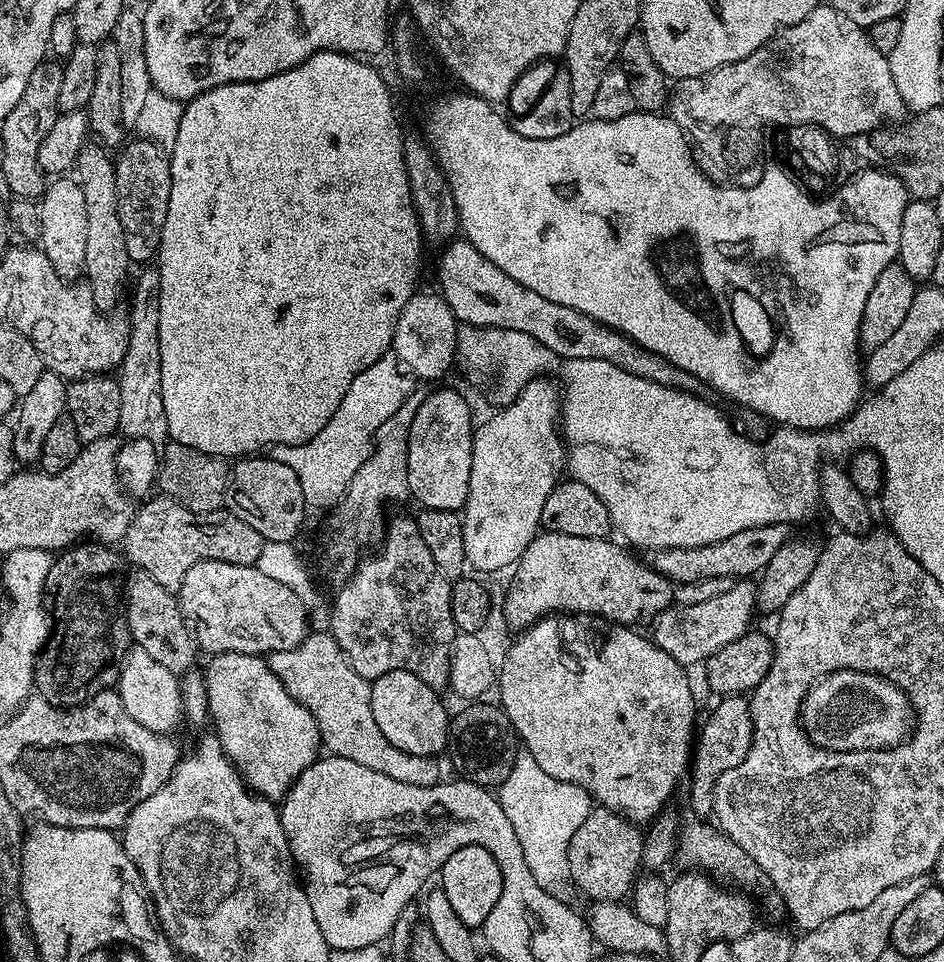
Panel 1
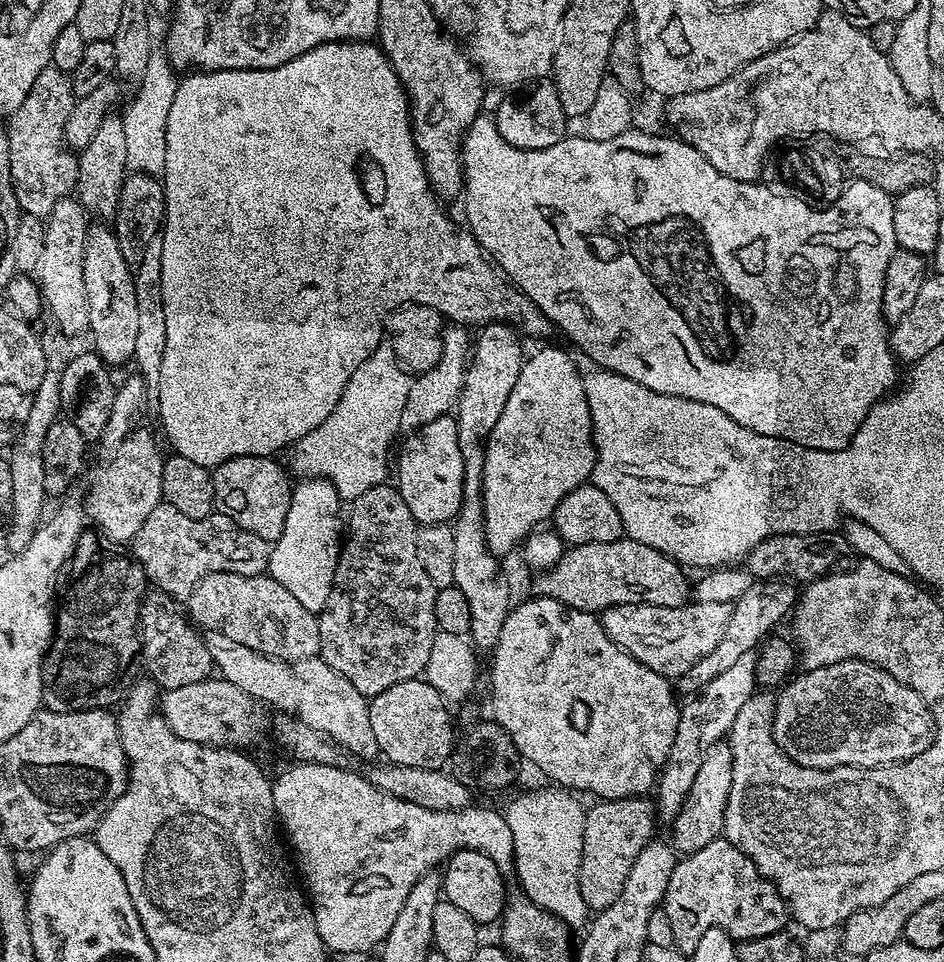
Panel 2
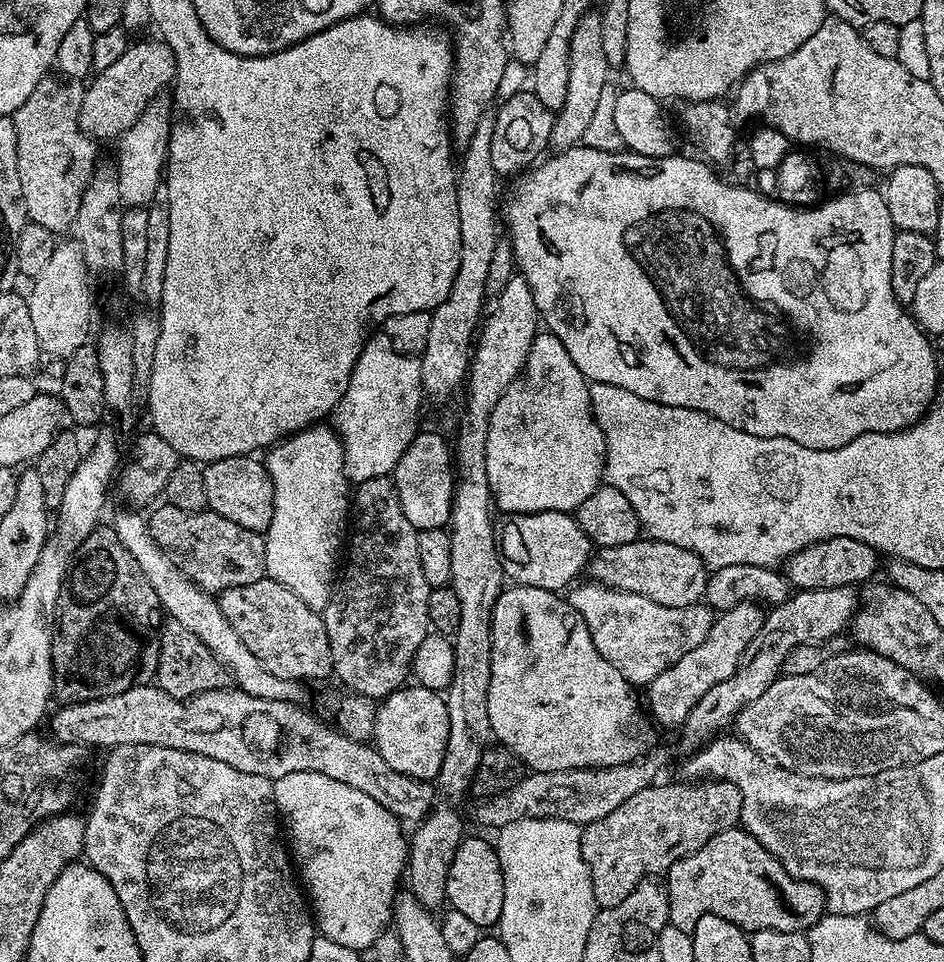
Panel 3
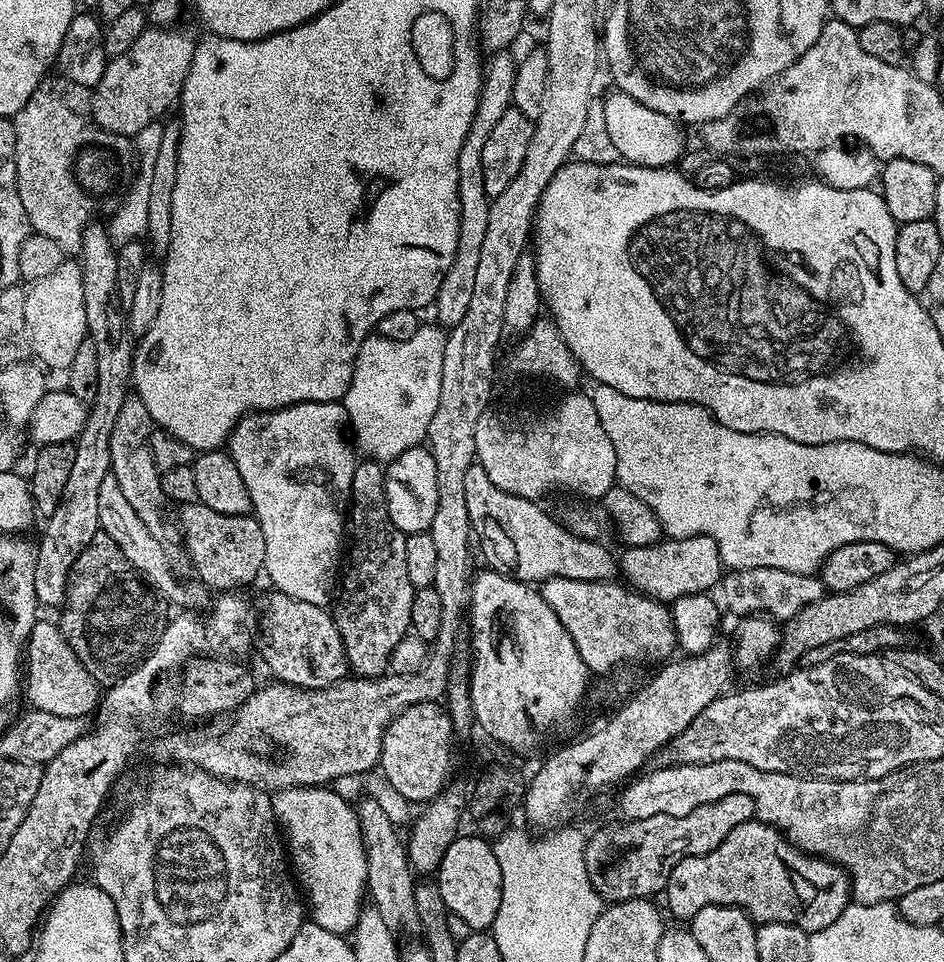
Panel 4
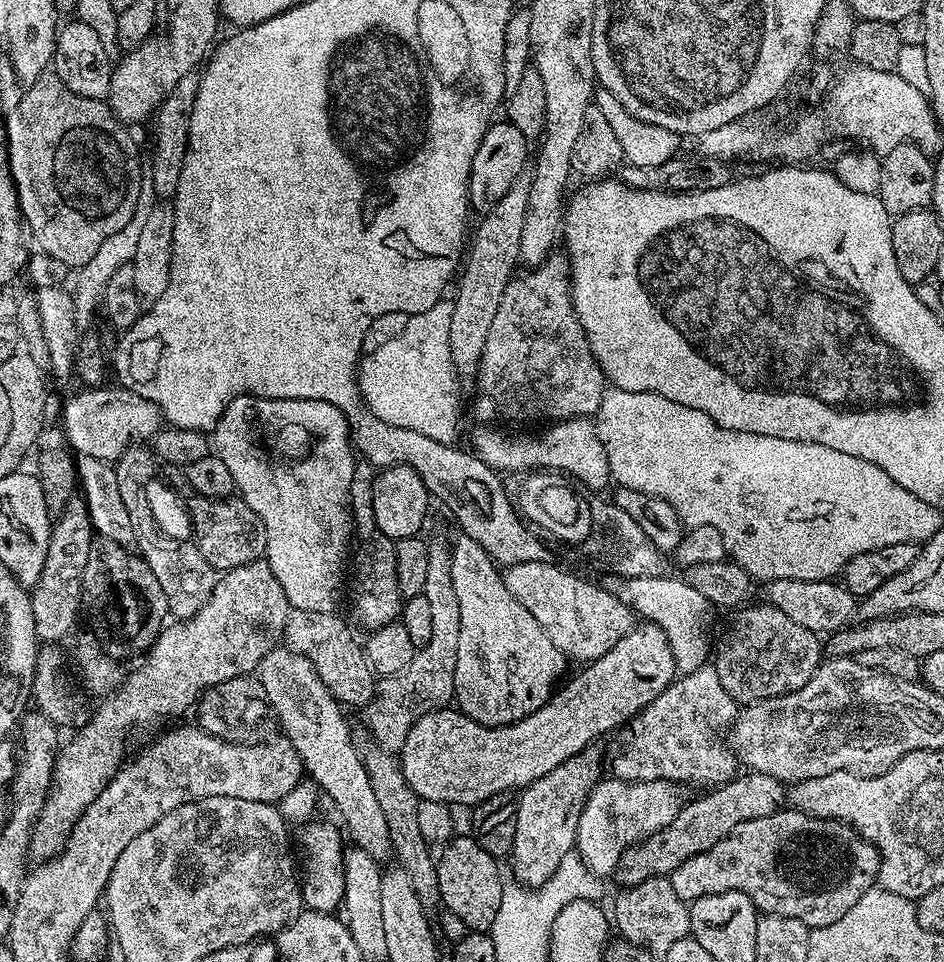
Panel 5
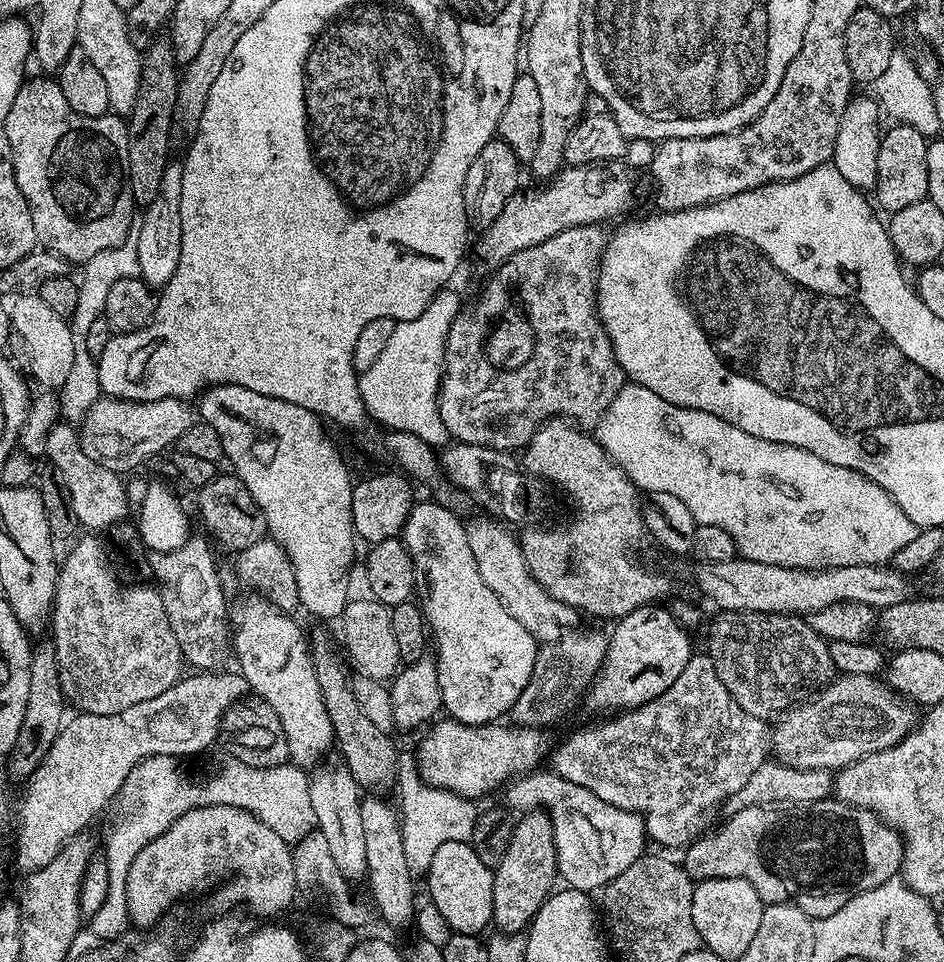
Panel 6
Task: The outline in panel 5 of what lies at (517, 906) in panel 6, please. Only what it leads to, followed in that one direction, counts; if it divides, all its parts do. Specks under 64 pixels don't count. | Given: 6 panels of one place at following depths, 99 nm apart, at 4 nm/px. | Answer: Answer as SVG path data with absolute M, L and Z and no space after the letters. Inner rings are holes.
M581 754L562 762L550 774L538 778L529 788L519 793L516 801L517 826L515 827L511 879L525 888L542 886L558 870L558 862L576 847L576 834L580 815L592 789L601 779L600 764L589 754Z

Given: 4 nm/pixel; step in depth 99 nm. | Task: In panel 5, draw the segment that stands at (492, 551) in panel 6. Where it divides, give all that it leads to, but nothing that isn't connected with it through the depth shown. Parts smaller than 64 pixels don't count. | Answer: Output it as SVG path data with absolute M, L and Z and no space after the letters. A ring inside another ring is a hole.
M543 559L507 565L502 572L506 590L510 590L526 610L530 610L538 626L546 632L546 638L550 638L565 657L584 660L580 662L602 658L614 642L633 628L634 613L599 583L590 584L570 572L563 572L558 565L548 563Z

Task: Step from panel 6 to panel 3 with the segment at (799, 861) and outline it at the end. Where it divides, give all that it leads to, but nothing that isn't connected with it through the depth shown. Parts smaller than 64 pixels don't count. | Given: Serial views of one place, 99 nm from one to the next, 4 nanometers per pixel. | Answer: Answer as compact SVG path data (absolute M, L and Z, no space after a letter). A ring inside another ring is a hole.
M742 826L714 834L702 850L694 850L694 854L686 854L686 858L671 864L666 887L668 922L686 933L691 933L698 918L706 914L718 914L718 918L734 922L749 934L762 930L807 933L826 915L824 891L816 884L794 878Z

